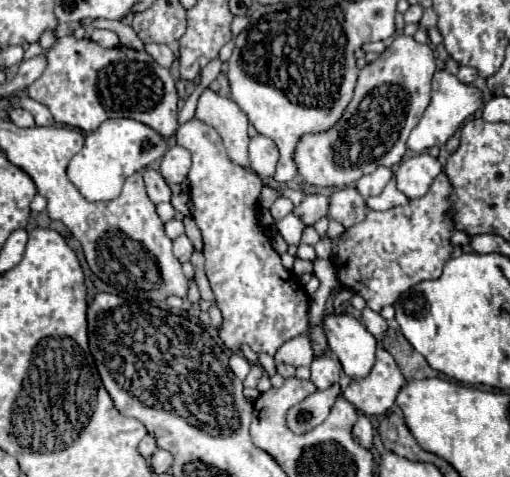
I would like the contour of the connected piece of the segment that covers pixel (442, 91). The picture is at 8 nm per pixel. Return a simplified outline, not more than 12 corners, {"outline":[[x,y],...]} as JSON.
{"outline":[[444,69],[406,143],[442,147],[482,107],[482,91]]}

